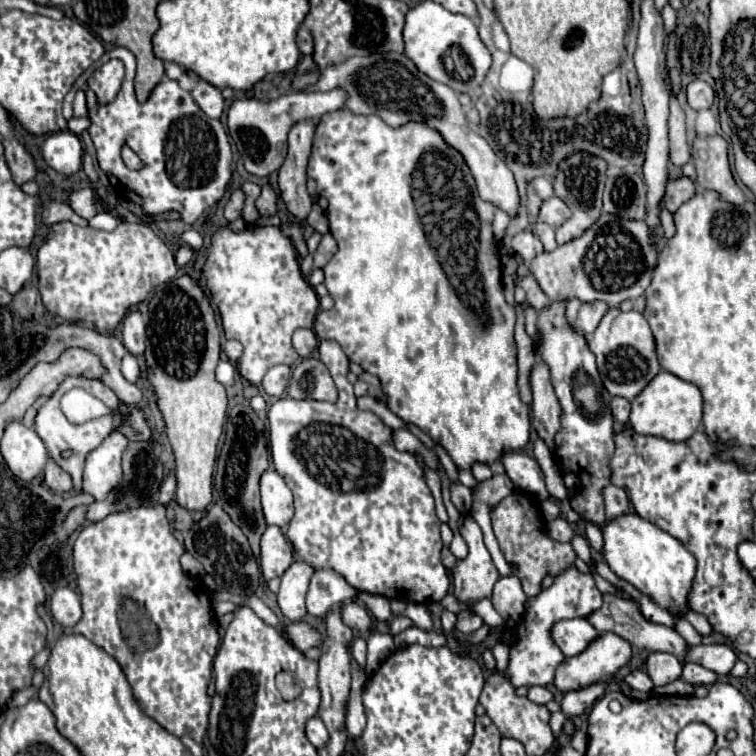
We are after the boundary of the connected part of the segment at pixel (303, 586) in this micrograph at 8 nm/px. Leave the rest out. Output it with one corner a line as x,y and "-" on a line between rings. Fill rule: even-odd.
295,561
281,577
281,589
277,593
277,603
285,619
301,621
307,615
305,593
315,569
305,561

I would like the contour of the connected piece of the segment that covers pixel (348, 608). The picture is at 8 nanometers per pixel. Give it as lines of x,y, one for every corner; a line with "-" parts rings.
349,599
341,605
341,619
347,627
359,633
369,633
373,629
373,619
369,617
367,609
355,599

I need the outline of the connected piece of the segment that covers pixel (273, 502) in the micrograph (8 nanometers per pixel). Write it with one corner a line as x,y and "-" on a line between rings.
267,469
261,475
261,507
267,525
277,525
285,531
293,519
291,489
275,469

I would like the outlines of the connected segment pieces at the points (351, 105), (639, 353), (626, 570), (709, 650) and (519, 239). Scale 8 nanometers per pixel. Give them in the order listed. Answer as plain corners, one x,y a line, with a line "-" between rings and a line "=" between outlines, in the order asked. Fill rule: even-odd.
375,53
369,57
351,57
339,67
327,67
321,73
319,81
311,85
307,91
329,91
335,87
347,89
349,99
345,109
349,109
351,113
379,115
391,127
399,127
407,121
423,121
435,127
451,147
463,153
477,181
479,197
503,209
509,217
515,217
519,213
519,193
509,167
497,157
491,145
477,131
469,127
469,121
461,111
457,93
445,83
433,81
427,75
423,75
415,67
415,63
411,63
411,59
397,53
=
617,307
609,309
593,333
589,349
595,353
601,381
613,397
619,395
631,401
661,371
655,353
655,337
645,317
637,311
623,313
=
627,513
623,519
607,521
603,527
603,541
603,557
619,579
631,583
637,591
673,615
685,615
689,611
687,599
695,577
695,557
675,537
639,519
639,515
=
687,645
685,661
699,663
717,675
727,675
735,665
737,655
727,645
=
523,231
519,235
515,235
511,239
511,249
523,259
523,261
531,261
533,257
537,257
543,251
543,245
539,243
539,239
531,233
531,231

